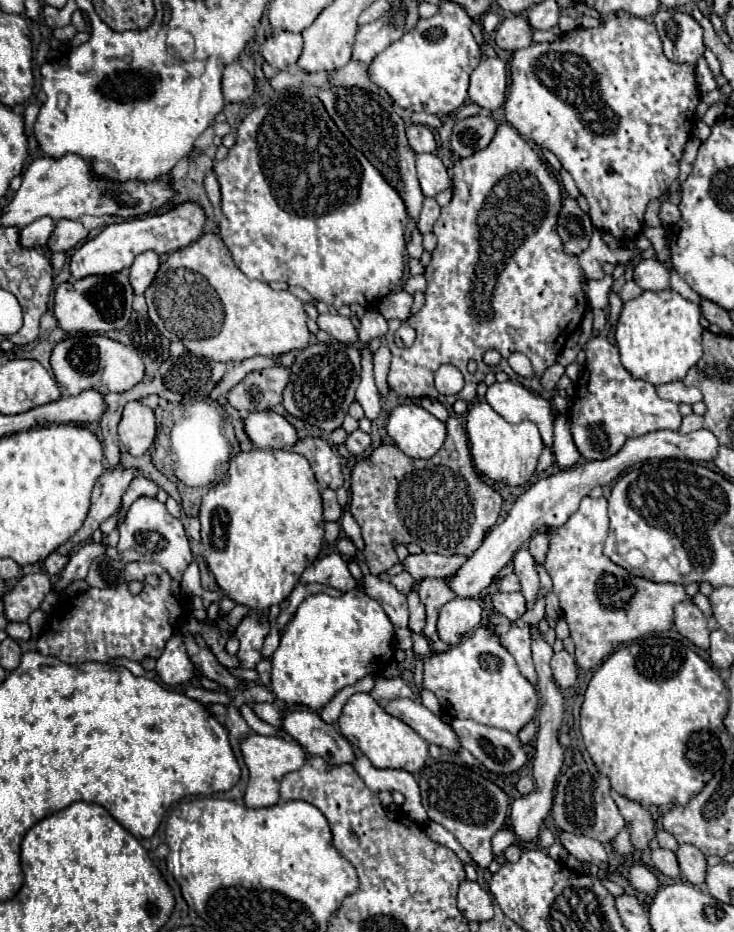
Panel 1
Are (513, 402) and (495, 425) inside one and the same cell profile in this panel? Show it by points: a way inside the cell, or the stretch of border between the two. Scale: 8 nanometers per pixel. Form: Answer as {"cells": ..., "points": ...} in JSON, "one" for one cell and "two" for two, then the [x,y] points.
{"cells":"two","points":[[484,399],[498,415],[501,415],[510,423],[516,424],[525,420],[533,421],[538,426],[545,446]]}

